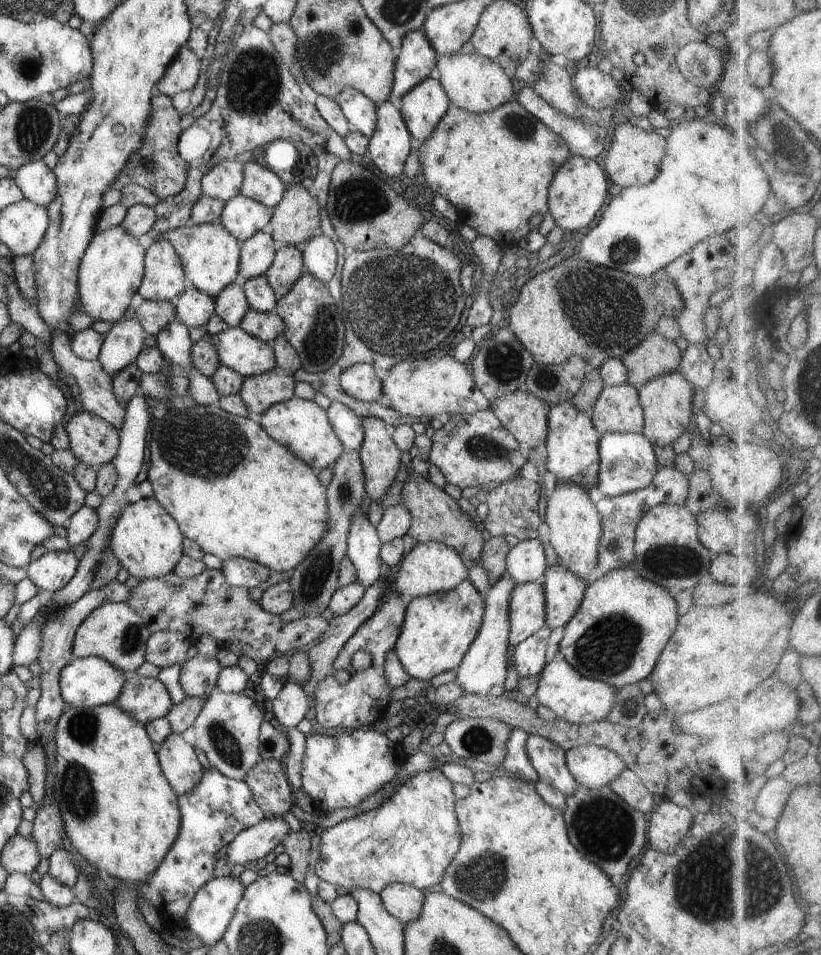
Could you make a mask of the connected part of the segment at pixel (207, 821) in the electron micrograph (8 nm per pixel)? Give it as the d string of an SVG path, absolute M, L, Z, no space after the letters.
M213 767L203 768L202 780L192 792L178 796L178 808L180 834L174 846L168 850L166 858L160 862L148 882L132 886L137 898L153 905L162 916L165 926L172 929L171 922L174 925L184 924L184 916L192 899L202 886L214 878L216 854L220 848L265 818L263 810L253 800L246 781L226 777Z

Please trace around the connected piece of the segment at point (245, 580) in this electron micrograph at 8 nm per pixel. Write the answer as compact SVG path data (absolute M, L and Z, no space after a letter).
M230 558L221 560L221 571L226 582L233 587L256 588L262 587L263 582L273 574L266 566L245 558Z

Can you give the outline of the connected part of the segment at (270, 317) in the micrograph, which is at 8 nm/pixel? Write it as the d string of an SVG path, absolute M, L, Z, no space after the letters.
M250 307L239 327L244 332L271 344L283 334L284 320L275 312L260 312Z

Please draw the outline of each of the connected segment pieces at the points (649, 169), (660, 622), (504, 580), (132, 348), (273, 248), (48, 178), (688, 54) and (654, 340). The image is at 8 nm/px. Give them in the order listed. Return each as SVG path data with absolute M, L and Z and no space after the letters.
M623 118L617 119L617 126L612 134L609 148L606 148L606 158L604 158L604 170L610 176L613 184L618 184L620 188L626 186L642 185L652 182L658 172L660 164L664 160L667 152L665 134L659 130L645 131L633 126Z
M631 567L608 571L586 587L576 614L564 627L559 656L585 677L606 682L618 689L639 683L654 670L660 653L676 630L678 616L675 597L660 584L642 578Z
M508 572L502 574L502 578L491 586L485 600L484 616L482 626L476 638L472 641L470 648L466 651L463 661L458 666L456 681L466 693L480 696L500 696L504 694L504 682L508 668L508 646L510 632L510 596L516 586L516 582L510 578Z
M135 315L129 320L114 323L103 339L97 358L110 377L136 362L147 335Z
M263 230L245 240L241 244L236 283L243 285L248 279L264 275L274 260L275 252L283 245Z
M27 162L14 172L13 181L23 192L24 199L48 208L57 191L57 180L53 170L44 162Z
M703 40L689 42L675 54L678 70L688 80L688 84L712 91L722 78L725 58L721 50L708 46Z
M656 329L652 330L638 346L622 357L624 366L628 368L627 382L639 389L656 376L678 370L680 358L682 353L676 342L656 332Z

